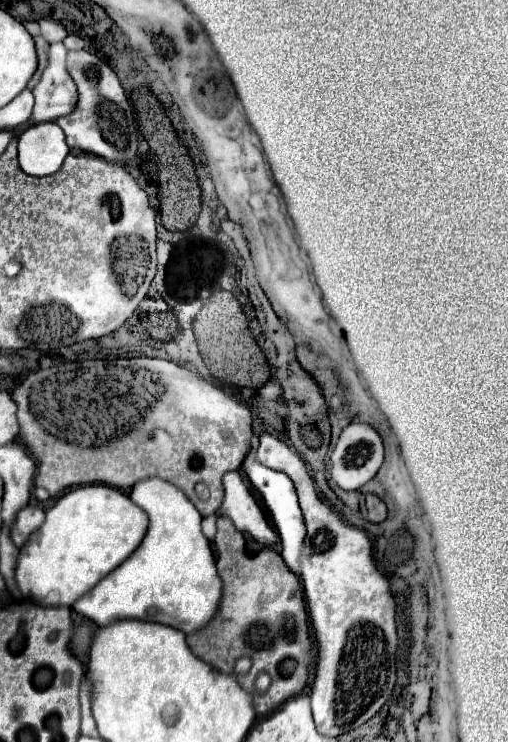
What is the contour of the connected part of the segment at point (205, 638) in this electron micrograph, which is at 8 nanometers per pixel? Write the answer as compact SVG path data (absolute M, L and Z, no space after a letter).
M221 515L217 519L217 571L223 579L223 597L217 615L201 631L187 635L187 645L193 655L209 663L221 673L231 675L233 663L239 657L249 657L253 667L247 675L239 675L237 683L253 695L255 677L265 671L271 675L271 687L265 695L253 697L253 707L259 717L269 715L293 695L299 695L307 681L309 669L315 663L313 641L309 631L309 617L305 607L305 595L299 577L283 563L275 549L263 547L251 557L247 541L241 531Z

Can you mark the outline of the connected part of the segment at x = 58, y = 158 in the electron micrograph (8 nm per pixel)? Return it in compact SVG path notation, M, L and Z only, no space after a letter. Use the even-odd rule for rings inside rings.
M29 127L19 137L19 165L33 177L59 171L69 147L61 127Z

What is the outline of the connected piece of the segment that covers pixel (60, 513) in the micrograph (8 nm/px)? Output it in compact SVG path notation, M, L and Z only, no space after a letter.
M107 485L77 487L75 491L63 495L47 511L47 519L41 525L41 529L37 529L29 537L29 541L21 547L17 573L15 573L19 591L23 593L23 597L29 595L29 599L37 601L39 605L71 607L75 599L79 599L89 589L93 589L93 585L97 585L107 573L111 573L137 549L137 545L145 537L147 527L149 527L149 517L145 517L145 511L139 505L133 505L133 501L121 491Z

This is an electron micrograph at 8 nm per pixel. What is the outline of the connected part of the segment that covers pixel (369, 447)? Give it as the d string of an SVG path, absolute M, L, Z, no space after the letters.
M351 423L349 427L343 429L343 433L335 445L335 451L331 455L331 477L345 491L359 489L369 479L375 477L375 473L379 471L379 467L383 463L383 457L385 457L385 451L383 451L383 441L381 441L379 433L367 423Z

